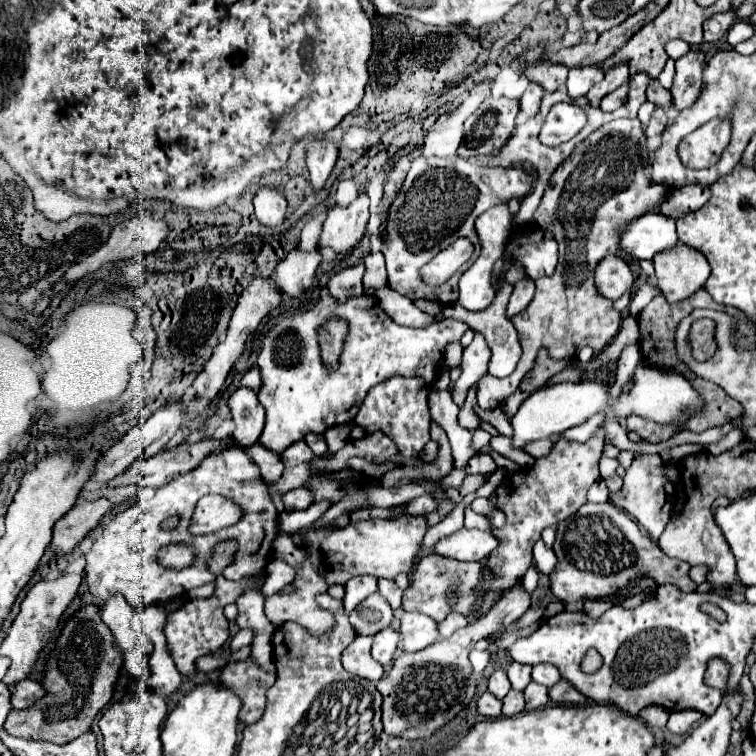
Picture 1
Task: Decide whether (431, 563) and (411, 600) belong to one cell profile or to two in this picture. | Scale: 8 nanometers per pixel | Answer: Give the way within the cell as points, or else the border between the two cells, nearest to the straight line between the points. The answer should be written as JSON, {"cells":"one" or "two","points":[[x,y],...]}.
{"cells":"one","points":[[422,583]]}

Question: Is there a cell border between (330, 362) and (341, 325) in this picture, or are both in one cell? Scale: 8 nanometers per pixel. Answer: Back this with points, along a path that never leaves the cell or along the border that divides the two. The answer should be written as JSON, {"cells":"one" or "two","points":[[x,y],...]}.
{"cells":"one","points":[[335,344]]}

